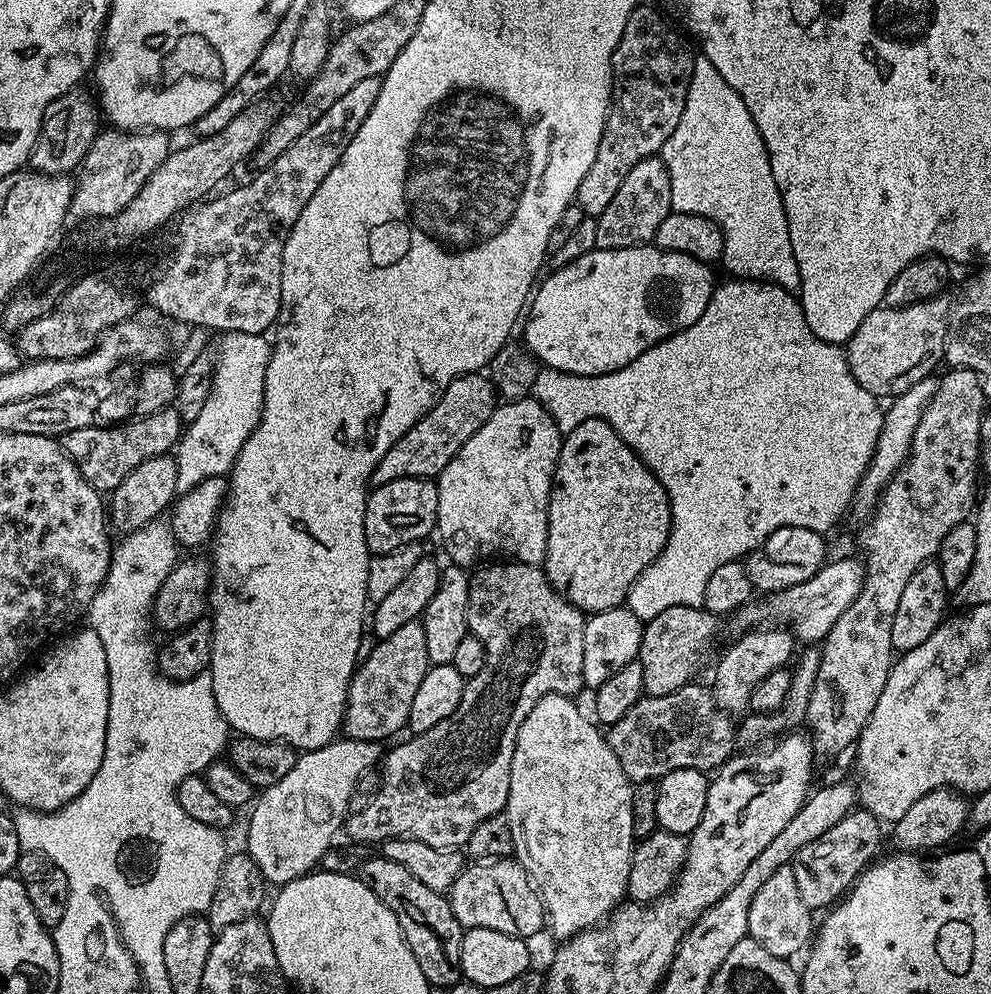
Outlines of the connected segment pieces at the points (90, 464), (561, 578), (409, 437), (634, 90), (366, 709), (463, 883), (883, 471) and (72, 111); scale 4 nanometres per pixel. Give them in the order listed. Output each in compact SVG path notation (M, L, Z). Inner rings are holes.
M169 406L158 410L149 416L136 416L135 418L118 424L113 424L106 428L87 428L86 430L70 430L62 437L62 447L64 453L73 460L86 482L94 486L101 494L111 494L120 485L122 478L134 470L134 466L142 466L146 458L155 456L167 456L180 443L182 435L182 423L180 416L175 412L175 407Z
M590 418L586 422L574 426L574 430L567 432L560 445L560 456L556 459L556 475L552 477L552 493L548 503L548 537L546 538L546 554L542 567L549 582L575 608L585 614L591 614L621 607L627 601L630 586L634 586L638 574L642 574L642 570L646 570L646 566L650 566L650 562L654 562L654 558L658 558L658 554L666 546L671 525L672 515L666 490L658 482L656 475L636 457L634 450L630 450L630 446L626 446L626 442L622 442L619 434L606 421Z
M471 372L469 376L460 376L452 380L450 386L435 404L413 428L406 430L398 442L386 450L382 462L374 470L371 478L373 485L394 482L403 476L422 476L425 478L439 477L440 471L462 450L462 446L490 418L490 414L498 406L497 391L487 375Z
M638 6L630 18L626 18L626 30L622 30L622 38L612 55L612 103L608 106L602 142L598 146L598 154L594 154L594 166L590 166L590 174L582 178L582 186L578 186L576 191L575 203L579 204L585 217L600 216L602 210L610 206L614 194L618 194L622 178L626 178L626 174L630 174L638 162L657 155L663 149L666 138L674 134L674 126L678 126L678 118L682 118L682 110L686 106L693 59L694 52L680 41L679 34L654 9Z
M411 620L394 634L377 639L372 649L367 649L366 655L359 661L356 673L348 687L348 708L344 712L342 732L349 740L375 740L384 742L387 736L395 734L399 728L403 729L408 723L410 706L414 703L414 694L418 691L418 685L430 667L426 654L426 630L420 620Z
M505 858L491 862L472 862L448 889L450 910L458 918L461 928L489 928L502 930L502 934L532 938L546 924L544 905L524 867L515 859Z
M935 375L927 376L914 382L914 386L910 386L910 390L906 390L901 396L895 397L889 403L892 404L889 408L887 405L872 460L858 482L855 497L850 505L853 513L856 511L861 518L871 516L876 503L880 501L880 495L884 493L884 487L892 481L894 474L908 459L908 451L912 448L912 435L918 428L918 418L922 418L924 407L928 405L930 398L934 398L939 385L940 381Z
M81 90L67 92L64 96L59 96L44 111L44 125L40 128L40 137L36 139L36 149L32 151L30 161L31 167L37 172L47 176L67 176L75 173L81 167L90 150L90 146L102 131L102 113L95 99L88 100L88 96Z

